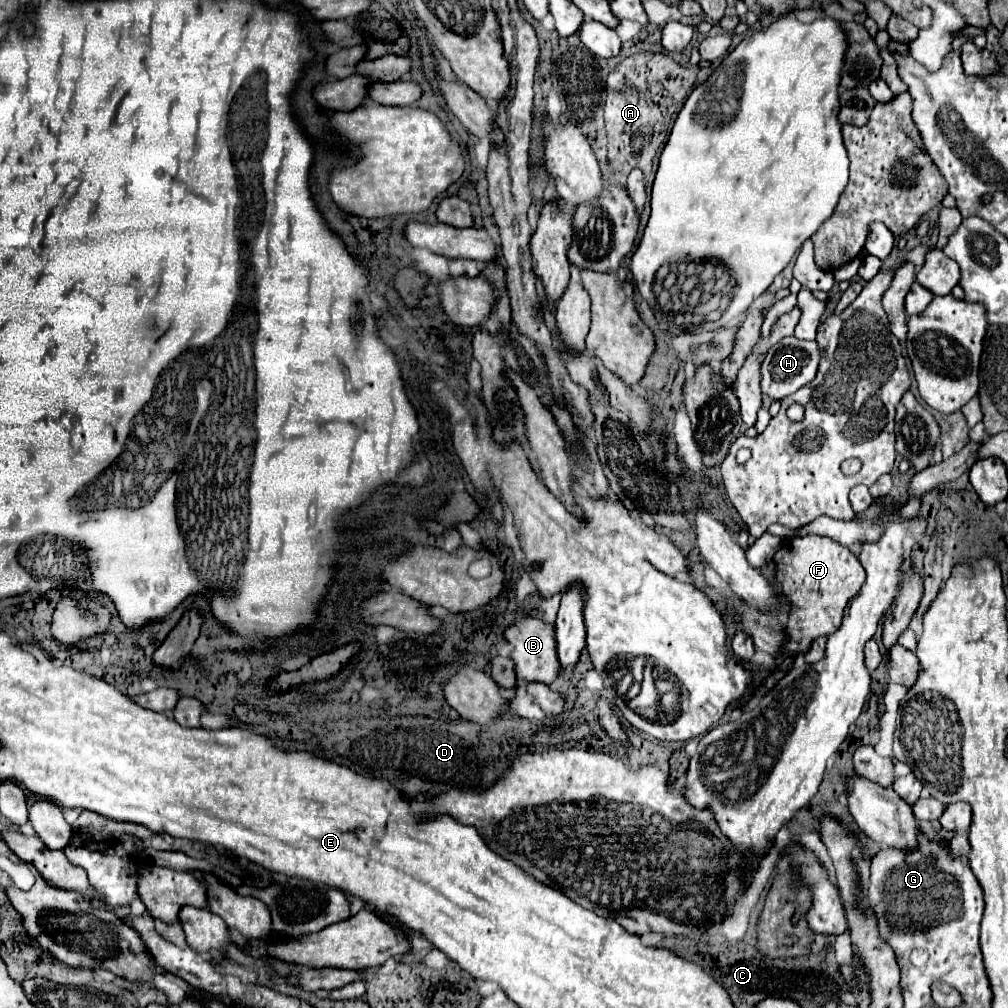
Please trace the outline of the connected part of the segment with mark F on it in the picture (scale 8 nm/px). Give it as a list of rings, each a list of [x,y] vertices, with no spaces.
[[[819,534],[791,538],[777,550],[775,564],[779,568],[779,586],[787,600],[787,634],[781,650],[785,656],[795,658],[805,654],[815,638],[829,636],[839,628],[843,608],[859,592],[865,570],[847,546]]]

